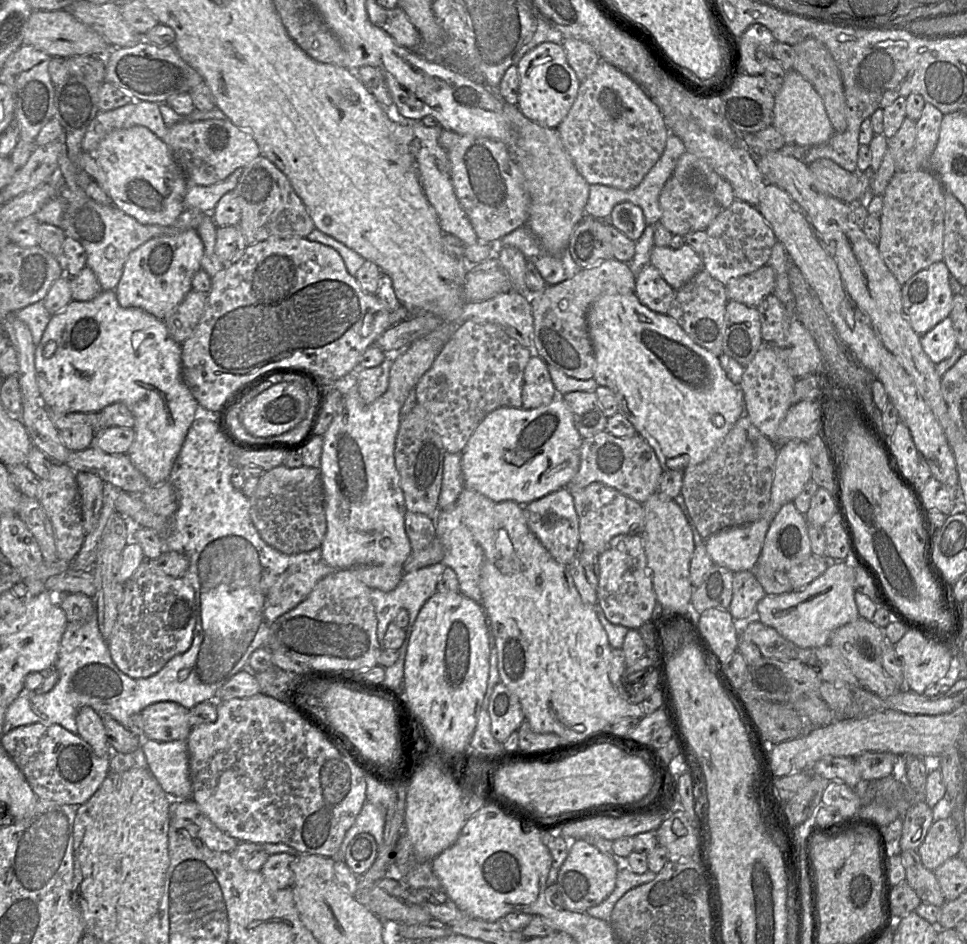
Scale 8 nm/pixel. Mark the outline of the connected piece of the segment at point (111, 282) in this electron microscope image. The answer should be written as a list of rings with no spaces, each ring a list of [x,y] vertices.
[[[62,185],[59,196],[67,201],[61,229],[66,237],[77,240],[83,246],[87,255],[86,266],[92,269],[103,291],[115,290],[121,279],[125,262],[133,250],[154,237],[171,236],[174,235],[174,231],[181,229],[141,224],[113,203],[102,205],[96,202],[81,187],[79,190],[70,190]]]

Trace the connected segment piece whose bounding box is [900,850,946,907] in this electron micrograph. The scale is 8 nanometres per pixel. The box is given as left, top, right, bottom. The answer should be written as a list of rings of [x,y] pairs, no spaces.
[[[905,850],[900,852],[903,866],[906,870],[905,881],[916,892],[922,902],[943,906],[946,899],[934,872],[928,870],[922,863],[917,850]]]

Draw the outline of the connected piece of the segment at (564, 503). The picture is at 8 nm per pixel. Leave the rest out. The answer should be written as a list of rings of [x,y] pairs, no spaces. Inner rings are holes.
[[[560,488],[526,505],[527,523],[533,534],[559,563],[567,565],[580,547],[579,517],[574,498],[567,488]]]

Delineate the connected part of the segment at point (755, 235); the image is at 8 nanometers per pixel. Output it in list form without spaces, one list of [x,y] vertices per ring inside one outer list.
[[[737,199],[710,223],[706,234],[707,239],[701,254],[703,269],[723,285],[765,266],[777,242],[773,230],[763,216],[748,203]]]

